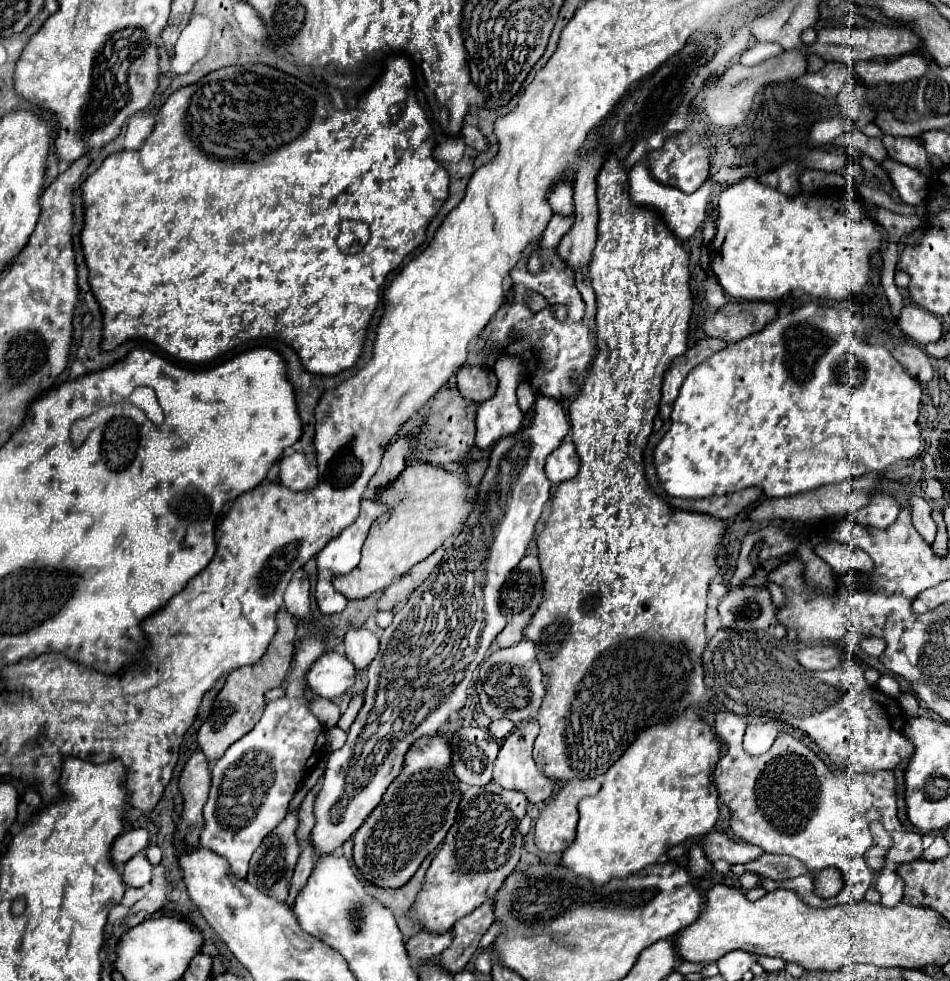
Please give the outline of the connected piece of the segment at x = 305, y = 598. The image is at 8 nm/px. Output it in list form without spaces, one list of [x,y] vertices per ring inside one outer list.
[[[303,569],[295,573],[287,591],[285,591],[285,607],[295,617],[307,619],[309,617],[309,577]]]

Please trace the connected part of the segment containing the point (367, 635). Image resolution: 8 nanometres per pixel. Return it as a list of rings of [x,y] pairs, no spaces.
[[[355,625],[347,627],[343,643],[345,643],[345,657],[357,667],[357,671],[365,669],[373,661],[379,649],[377,635],[365,627],[355,627]]]

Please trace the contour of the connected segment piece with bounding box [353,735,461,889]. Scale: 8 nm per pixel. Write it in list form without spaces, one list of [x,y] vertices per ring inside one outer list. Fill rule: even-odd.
[[[439,735],[423,737],[415,741],[415,745],[409,749],[405,757],[401,775],[389,785],[389,789],[383,795],[383,801],[371,811],[367,821],[353,835],[353,841],[355,841],[353,857],[363,877],[379,887],[395,889],[405,885],[413,877],[413,873],[419,869],[421,861],[445,839],[449,827],[455,823],[459,799],[461,799],[459,779],[453,775],[453,769],[451,769],[449,743],[441,739]]]

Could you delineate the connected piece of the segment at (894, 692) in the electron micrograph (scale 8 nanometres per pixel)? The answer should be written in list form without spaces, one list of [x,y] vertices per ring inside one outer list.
[[[881,675],[879,683],[877,683],[877,689],[883,691],[885,695],[891,695],[891,697],[901,695],[901,687],[899,687],[899,683],[897,683],[897,679],[893,675]]]

